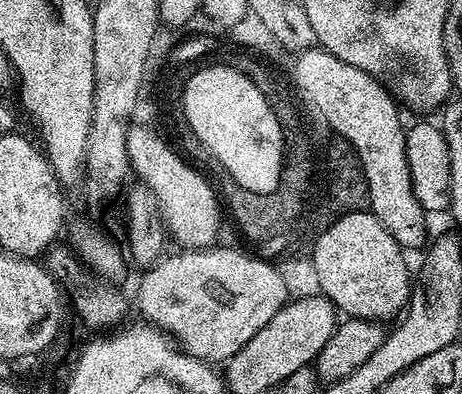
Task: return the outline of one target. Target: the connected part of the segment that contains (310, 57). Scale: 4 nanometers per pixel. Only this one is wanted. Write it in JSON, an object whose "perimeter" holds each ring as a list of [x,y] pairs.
{"perimeter":[[[315,46],[299,51],[295,56],[298,57],[294,60],[293,87],[299,97],[303,96],[301,99],[310,108],[314,107],[326,119],[324,124],[327,129],[342,136],[347,143],[353,145],[358,160],[362,164],[363,176],[367,180],[370,195],[369,211],[373,212],[384,226],[384,230],[388,230],[388,234],[392,234],[392,238],[397,244],[401,244],[403,249],[410,250],[416,247],[426,236],[426,224],[422,221],[424,213],[420,202],[412,190],[410,171],[406,161],[406,128],[401,118],[398,117],[399,105],[395,97],[387,91],[381,80],[374,79],[373,76],[369,76],[356,66],[348,66],[348,62],[336,58],[331,52],[321,47]]]}

